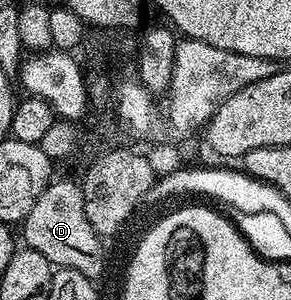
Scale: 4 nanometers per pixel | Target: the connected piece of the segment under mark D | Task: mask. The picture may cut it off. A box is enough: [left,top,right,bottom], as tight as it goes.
[21,179,104,278]

